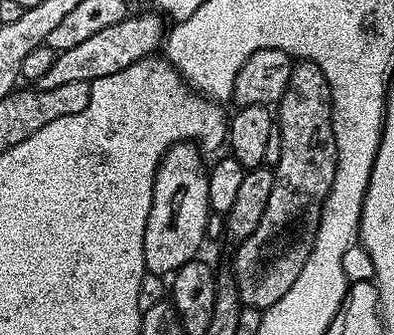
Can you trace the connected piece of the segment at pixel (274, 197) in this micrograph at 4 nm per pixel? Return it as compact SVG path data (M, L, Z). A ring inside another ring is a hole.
M300 59L292 67L289 86L285 86L285 94L281 94L277 105L277 125L281 136L281 158L273 168L273 190L269 193L265 212L261 214L261 222L257 222L257 230L253 230L249 238L238 241L236 248L239 249L231 264L235 271L233 283L239 292L239 302L248 309L265 310L273 306L273 302L278 302L289 291L289 286L293 286L297 274L301 274L301 266L305 266L305 258L309 258L309 250L313 250L323 203L333 186L337 146L331 125L331 91L325 74L312 60Z

